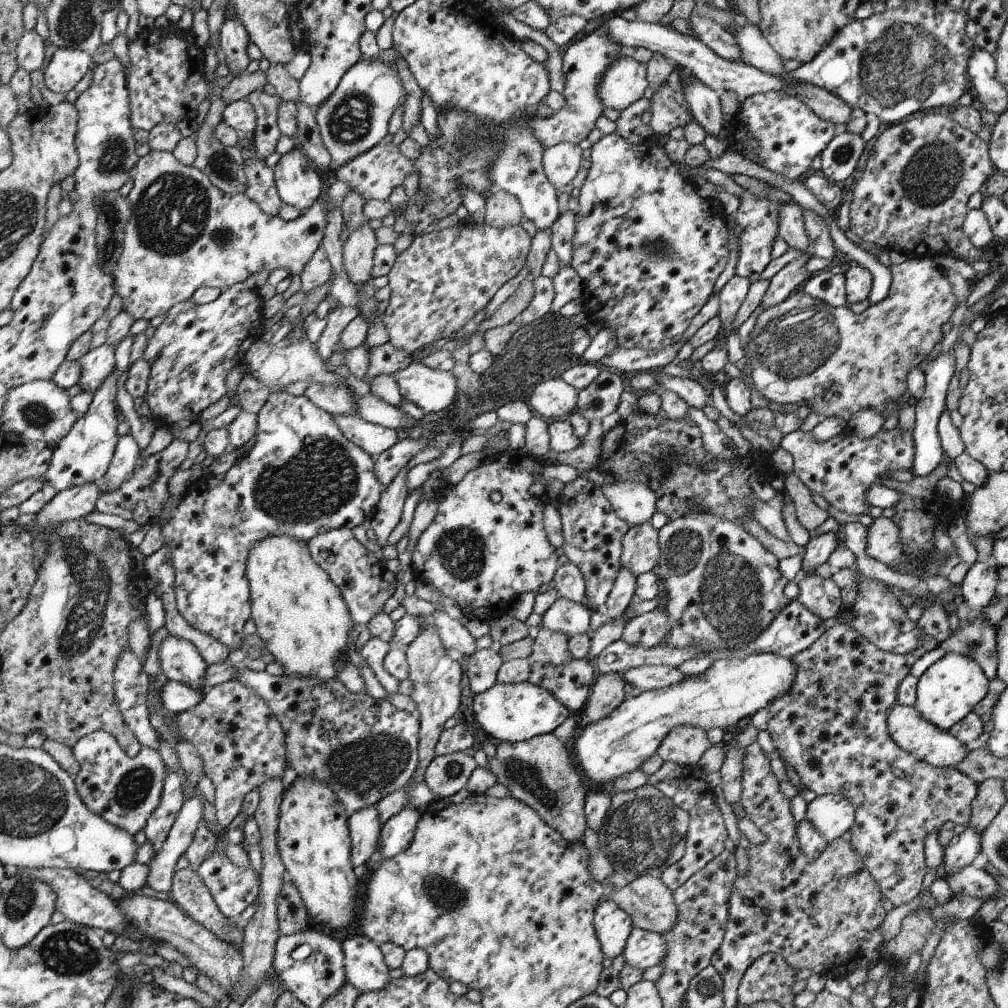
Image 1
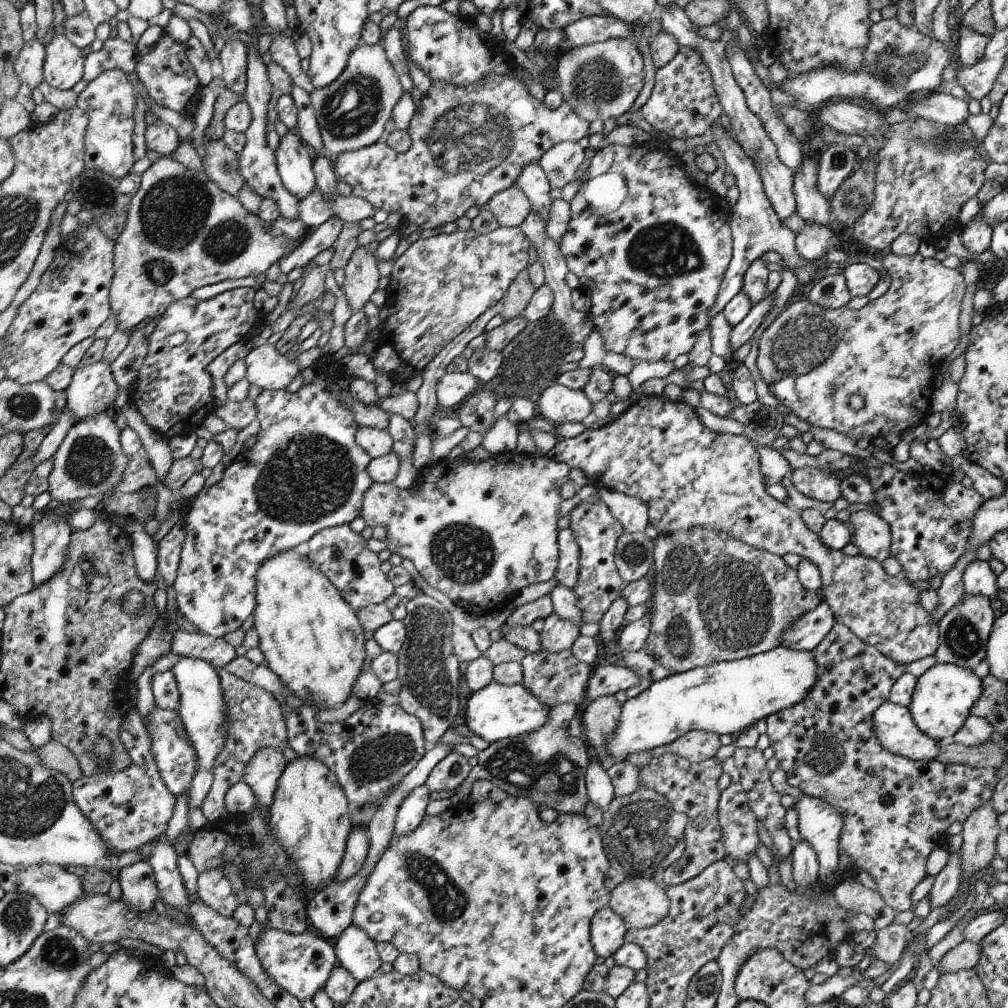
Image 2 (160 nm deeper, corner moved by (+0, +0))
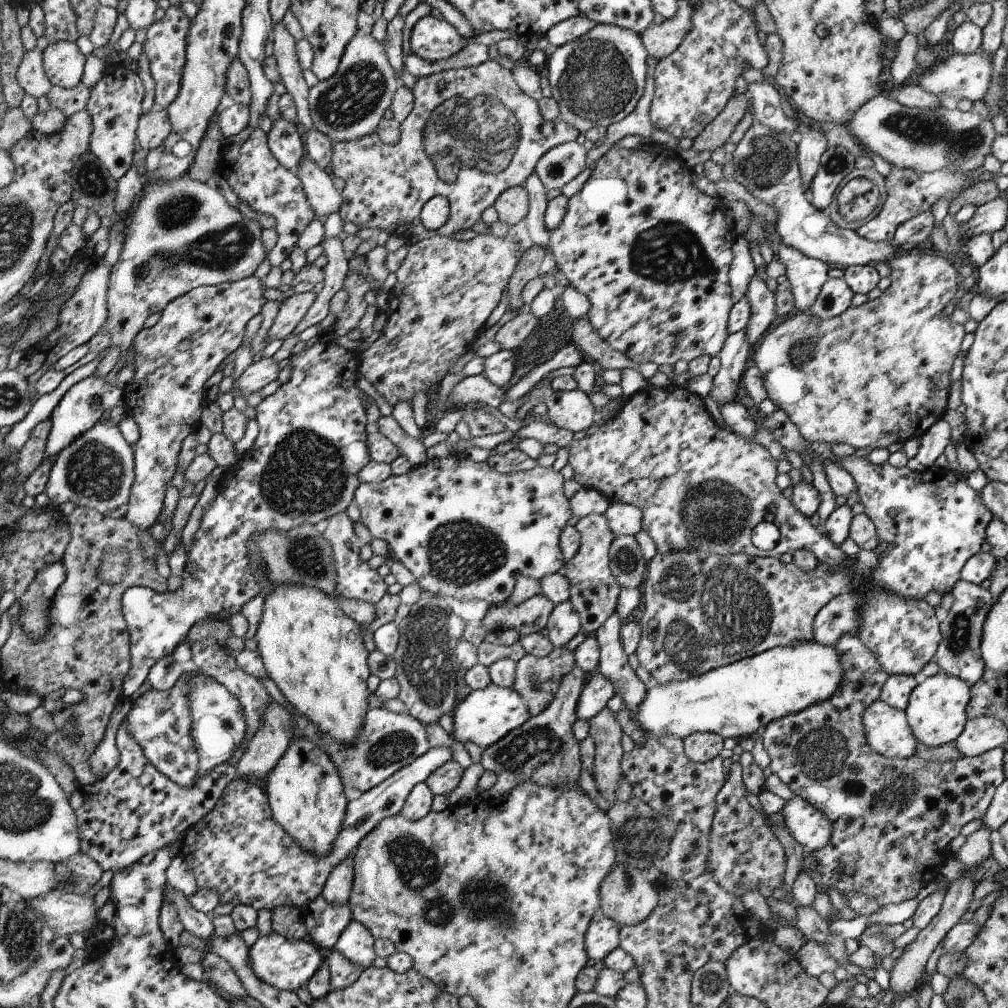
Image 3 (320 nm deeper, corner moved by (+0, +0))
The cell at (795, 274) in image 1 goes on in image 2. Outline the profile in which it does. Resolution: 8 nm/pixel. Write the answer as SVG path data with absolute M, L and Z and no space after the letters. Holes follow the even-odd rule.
M775 292L772 295L768 294L762 302L754 305L736 326L733 326L730 333L732 356L740 346L744 346L752 338L754 332L758 330L758 326L764 322L766 313L775 304L775 298Z

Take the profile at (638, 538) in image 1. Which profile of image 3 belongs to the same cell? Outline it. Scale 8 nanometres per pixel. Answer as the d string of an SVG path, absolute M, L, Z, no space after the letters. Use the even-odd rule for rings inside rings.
M616 537L610 545L609 565L621 588L638 589L644 582L648 561L644 559L634 537Z

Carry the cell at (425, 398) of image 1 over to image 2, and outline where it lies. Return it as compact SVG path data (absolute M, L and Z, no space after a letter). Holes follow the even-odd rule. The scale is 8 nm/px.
M446 373L437 384L437 396L439 406L450 408L460 405L470 395L482 389L480 382L472 373Z

